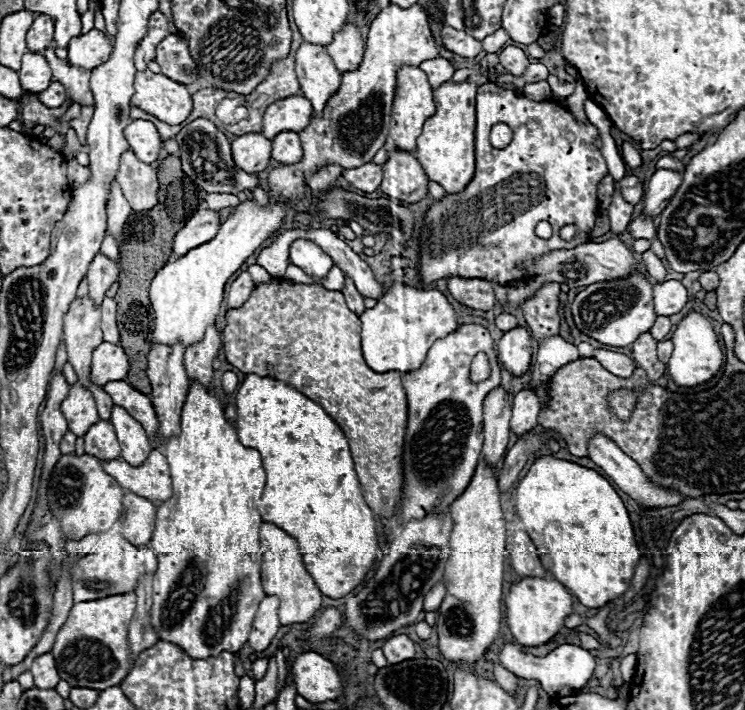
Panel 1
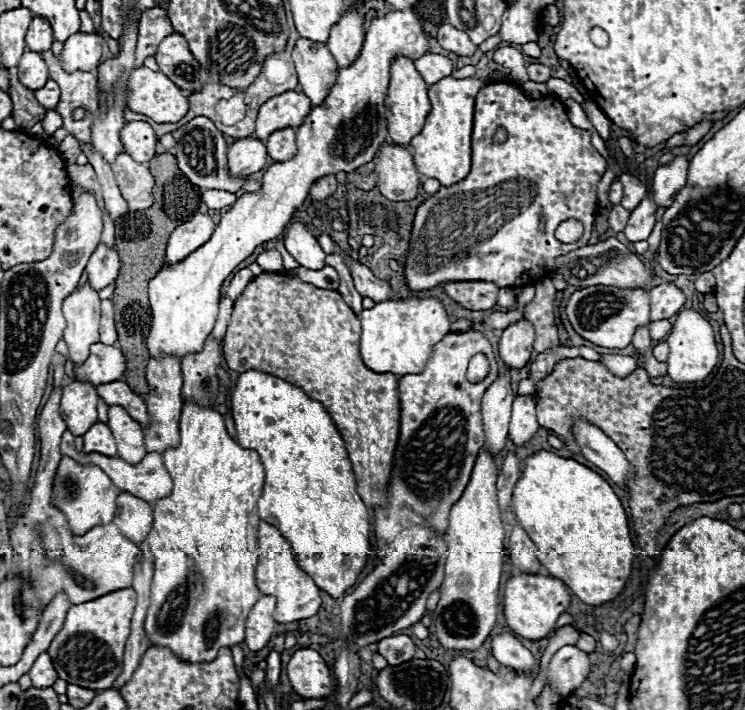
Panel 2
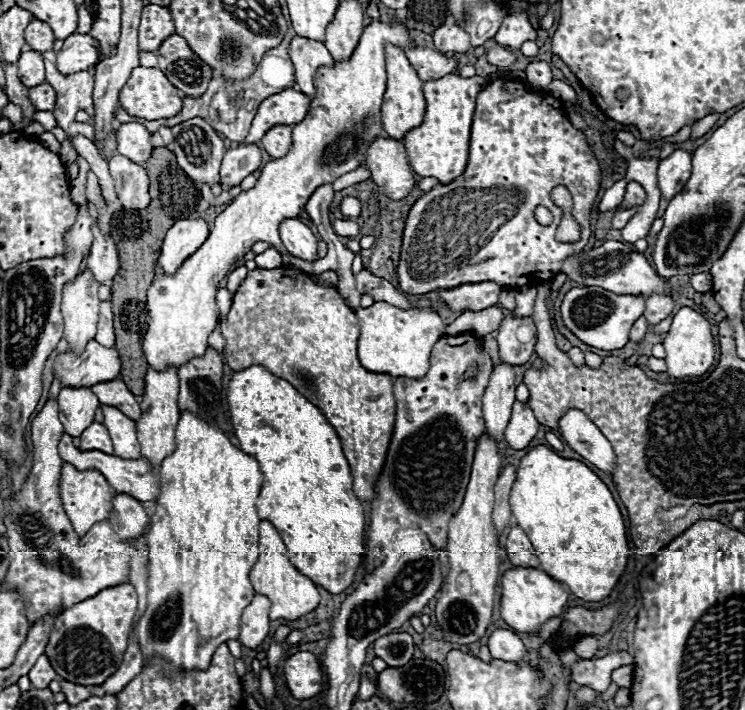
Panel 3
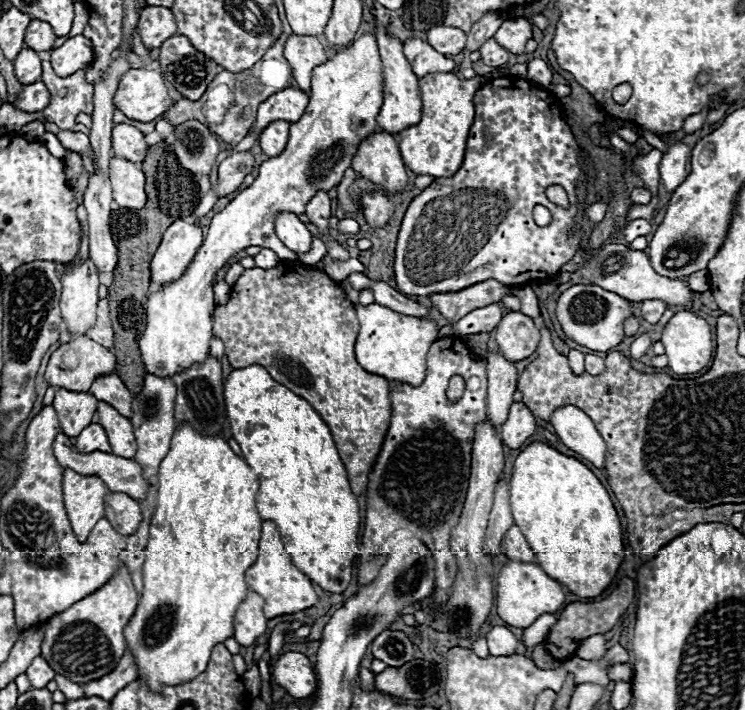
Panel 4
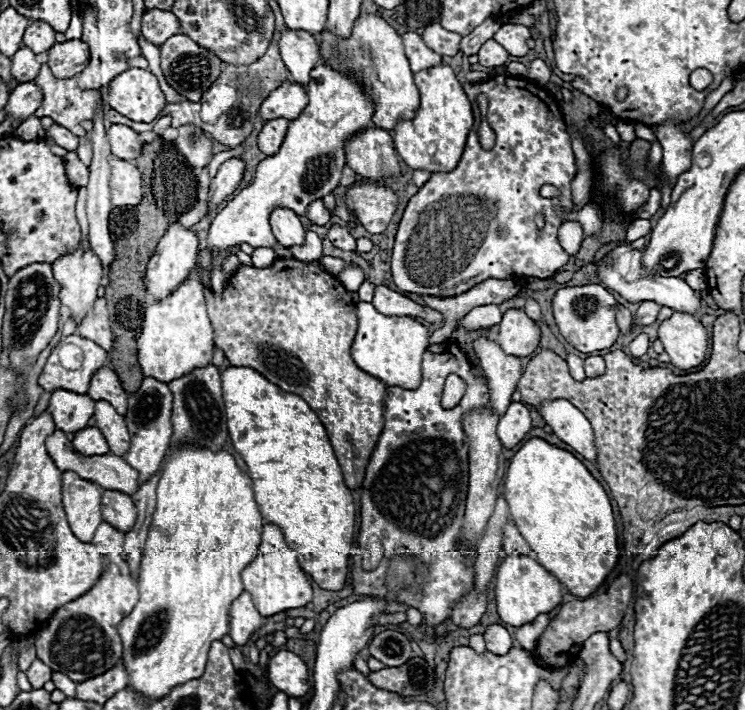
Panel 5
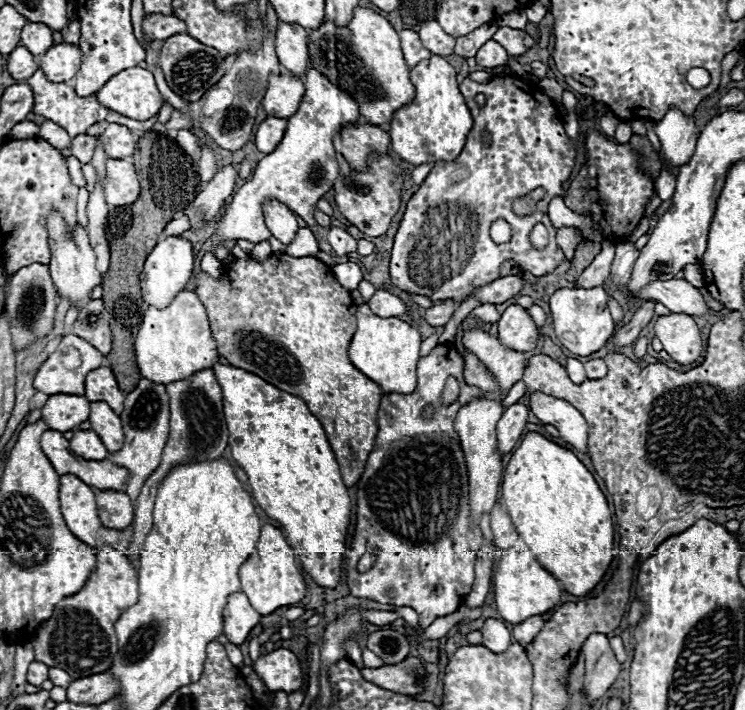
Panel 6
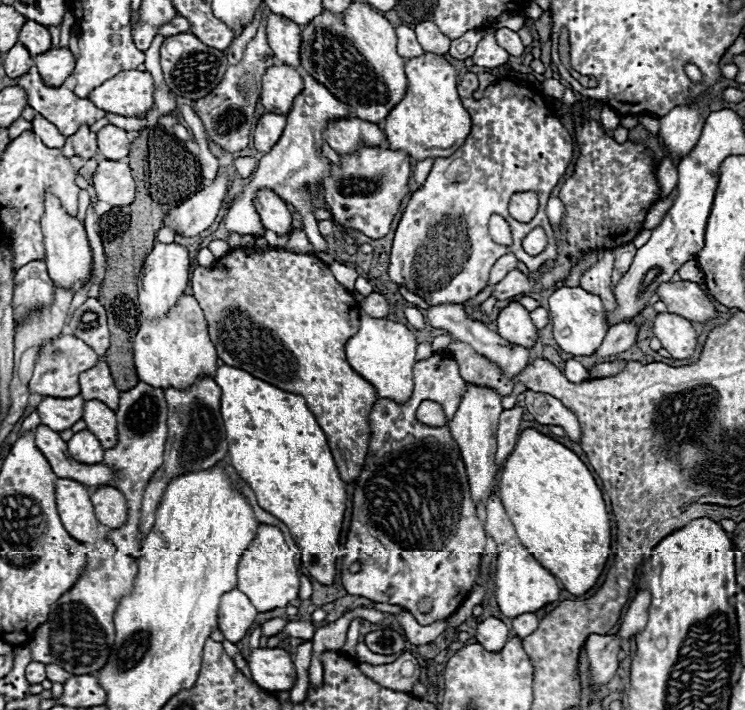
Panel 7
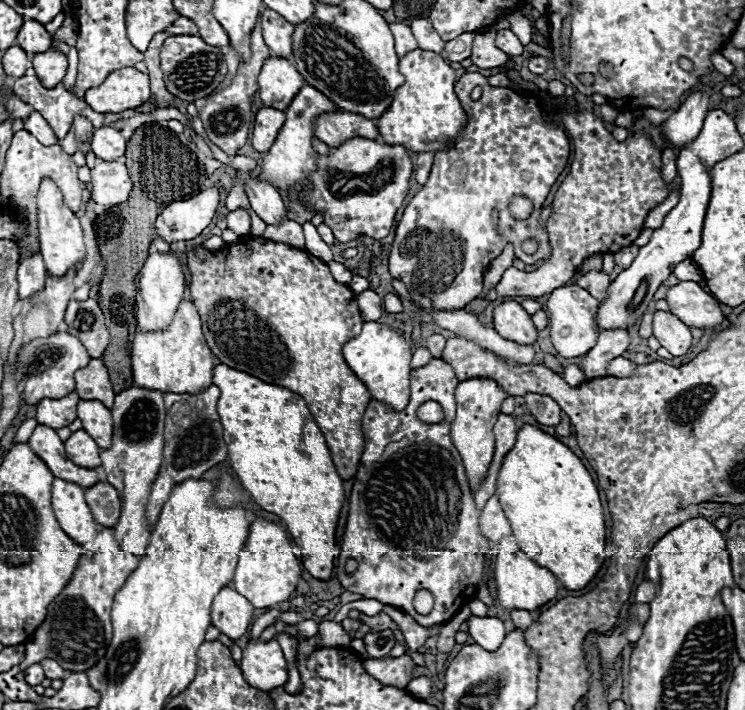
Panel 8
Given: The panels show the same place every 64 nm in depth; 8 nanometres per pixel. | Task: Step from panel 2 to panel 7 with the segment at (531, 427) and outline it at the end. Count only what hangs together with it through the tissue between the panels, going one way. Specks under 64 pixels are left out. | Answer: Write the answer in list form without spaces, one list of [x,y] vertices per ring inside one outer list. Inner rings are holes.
[[[516,406],[512,410],[504,410],[500,414],[498,422],[498,452],[496,452],[496,464],[502,466],[502,462],[510,456],[510,452],[516,446],[516,440],[520,436],[520,422],[522,422],[524,408]]]

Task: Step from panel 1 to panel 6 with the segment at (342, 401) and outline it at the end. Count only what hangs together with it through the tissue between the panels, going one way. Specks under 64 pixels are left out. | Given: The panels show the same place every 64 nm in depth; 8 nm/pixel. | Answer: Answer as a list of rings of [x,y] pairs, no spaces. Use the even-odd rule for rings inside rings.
[[[272,254],[264,262],[256,262],[252,258],[236,260],[224,268],[220,280],[212,280],[206,272],[200,272],[196,278],[196,294],[206,306],[218,354],[232,366],[254,372],[276,388],[304,398],[310,412],[326,430],[340,464],[344,484],[358,484],[366,458],[374,448],[382,388],[354,368],[348,358],[348,346],[356,332],[356,304],[348,290],[340,284],[336,288],[332,270],[318,258],[292,258],[288,254]]]

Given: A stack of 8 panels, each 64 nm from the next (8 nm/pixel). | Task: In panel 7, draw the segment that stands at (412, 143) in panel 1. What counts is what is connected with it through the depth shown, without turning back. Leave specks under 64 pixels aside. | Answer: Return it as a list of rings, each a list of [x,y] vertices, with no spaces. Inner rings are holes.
[[[354,2],[340,18],[332,12],[322,12],[302,28],[300,60],[304,72],[312,74],[334,96],[350,104],[356,118],[378,124],[386,120],[408,90],[404,58],[398,54],[396,42],[396,32],[384,16],[368,4]]]

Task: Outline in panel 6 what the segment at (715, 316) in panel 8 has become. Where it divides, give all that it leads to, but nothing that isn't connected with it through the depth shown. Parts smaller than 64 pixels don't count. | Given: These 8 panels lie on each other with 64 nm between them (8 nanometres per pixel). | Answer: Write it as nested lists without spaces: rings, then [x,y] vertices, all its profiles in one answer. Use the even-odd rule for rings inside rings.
[[[680,278],[650,282],[638,292],[638,298],[662,302],[670,312],[678,312],[678,314],[702,316],[708,312],[708,306],[700,290]]]

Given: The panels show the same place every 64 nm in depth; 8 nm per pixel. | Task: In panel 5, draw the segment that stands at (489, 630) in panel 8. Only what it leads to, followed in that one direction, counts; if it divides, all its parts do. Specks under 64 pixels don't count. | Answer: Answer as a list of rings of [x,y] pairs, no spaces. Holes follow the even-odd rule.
[[[490,624],[484,632],[484,638],[486,638],[486,648],[488,652],[496,654],[496,656],[502,656],[502,654],[508,654],[510,648],[514,646],[514,640],[510,636],[510,632],[500,626],[500,624]]]

